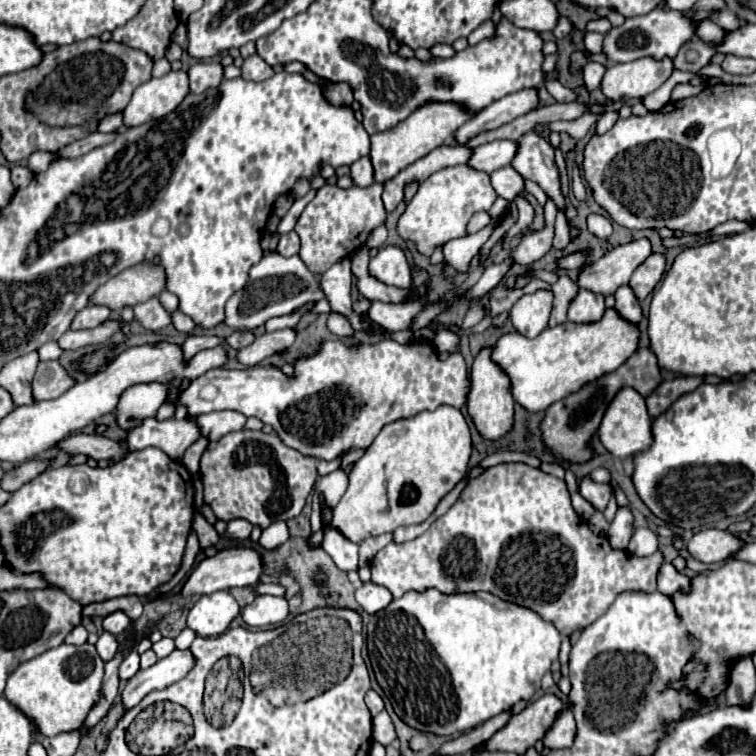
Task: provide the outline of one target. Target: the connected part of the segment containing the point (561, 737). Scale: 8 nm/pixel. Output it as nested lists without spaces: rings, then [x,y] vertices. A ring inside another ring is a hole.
[[[565,708],[565,712],[561,712],[561,716],[557,716],[557,720],[553,722],[553,728],[549,728],[549,732],[543,738],[543,744],[547,748],[567,748],[573,744],[573,736],[575,736],[575,720],[569,708]]]

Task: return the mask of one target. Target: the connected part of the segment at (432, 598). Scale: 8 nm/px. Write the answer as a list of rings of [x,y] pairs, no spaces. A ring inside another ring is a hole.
[[[427,588],[425,592],[411,590],[405,596],[393,600],[381,612],[375,612],[367,624],[367,650],[369,650],[373,670],[375,670],[375,678],[377,678],[379,686],[383,688],[383,692],[387,694],[387,698],[391,700],[395,714],[407,726],[421,730],[421,732],[433,732],[439,736],[451,736],[455,732],[469,732],[469,730],[477,728],[479,724],[483,724],[485,720],[497,716],[499,712],[513,708],[519,700],[531,700],[533,694],[537,692],[537,688],[541,686],[541,678],[551,670],[553,660],[559,656],[559,646],[561,646],[561,634],[557,632],[557,628],[553,624],[545,622],[541,616],[537,616],[537,612],[533,612],[529,608],[521,608],[513,602],[505,602],[499,596],[493,596],[491,592],[443,594],[443,592],[437,592],[435,588]]]

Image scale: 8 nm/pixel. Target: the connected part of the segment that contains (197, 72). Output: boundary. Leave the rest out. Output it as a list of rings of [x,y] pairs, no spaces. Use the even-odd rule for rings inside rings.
[[[199,62],[189,68],[189,84],[193,94],[215,88],[223,80],[223,66],[219,62]]]

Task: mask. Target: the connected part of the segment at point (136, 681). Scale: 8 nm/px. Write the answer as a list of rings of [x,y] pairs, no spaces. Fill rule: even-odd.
[[[173,650],[167,658],[157,660],[151,668],[139,670],[125,686],[121,698],[125,708],[133,708],[141,702],[141,698],[153,690],[161,690],[193,670],[193,652],[187,650]]]

